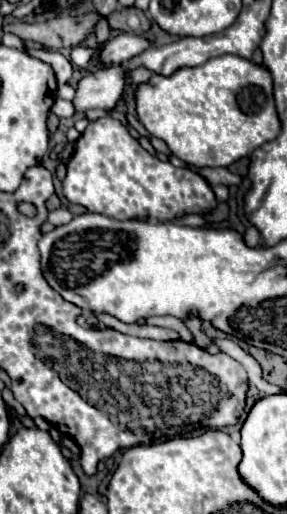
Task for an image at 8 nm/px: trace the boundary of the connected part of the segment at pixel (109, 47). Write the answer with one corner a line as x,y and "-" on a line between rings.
118,33
116,37
108,39
100,49
98,49
98,63
102,63
104,67
110,65
118,65
122,61
128,61
136,55
140,55
150,43
134,33

